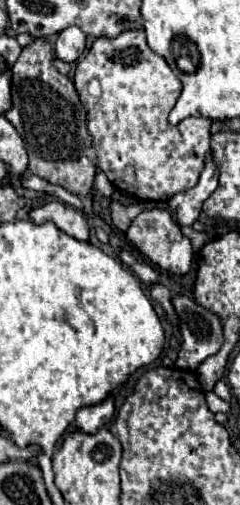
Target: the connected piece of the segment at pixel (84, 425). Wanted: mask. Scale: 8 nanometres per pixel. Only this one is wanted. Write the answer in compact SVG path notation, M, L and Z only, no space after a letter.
M109 397L97 405L79 409L75 415L75 425L83 433L95 433L95 431L99 431L99 427L105 427L111 421L113 411L115 411L115 405L113 405L113 399Z

